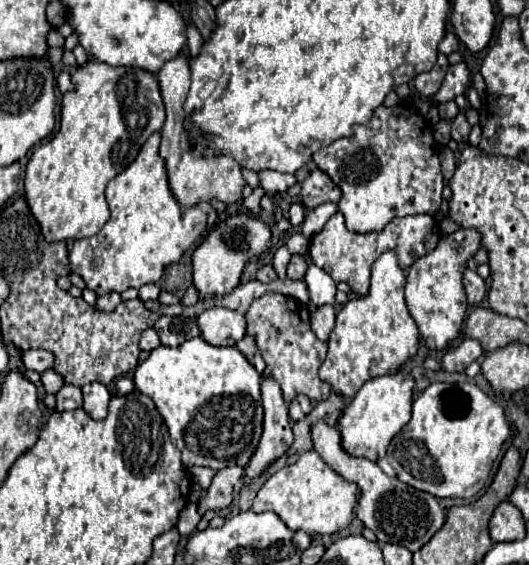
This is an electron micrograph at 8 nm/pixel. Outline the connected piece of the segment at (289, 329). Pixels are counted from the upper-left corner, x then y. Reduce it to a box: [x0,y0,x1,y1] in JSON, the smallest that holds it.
[245,293,331,403]

